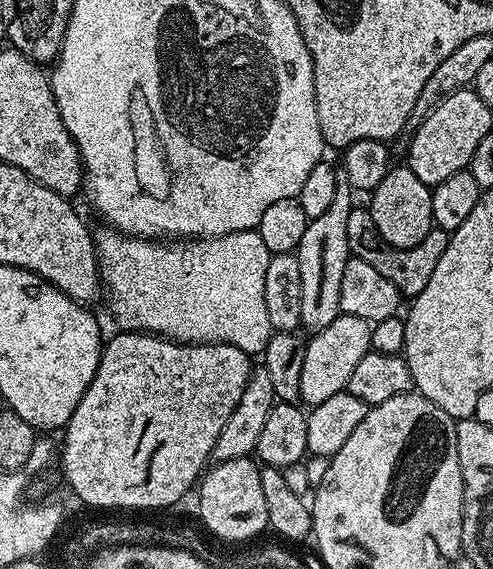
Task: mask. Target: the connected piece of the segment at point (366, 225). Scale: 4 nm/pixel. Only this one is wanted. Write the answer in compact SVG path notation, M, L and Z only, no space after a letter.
M353 208L346 220L349 255L358 260L366 260L366 264L378 268L378 272L382 272L382 276L386 276L386 280L390 280L390 284L394 284L394 288L398 288L401 295L408 300L416 298L418 292L426 288L430 275L434 273L434 267L438 265L438 260L442 260L442 252L446 252L449 237L449 231L433 228L426 236L426 240L422 240L414 248L399 250L381 239L371 209Z

